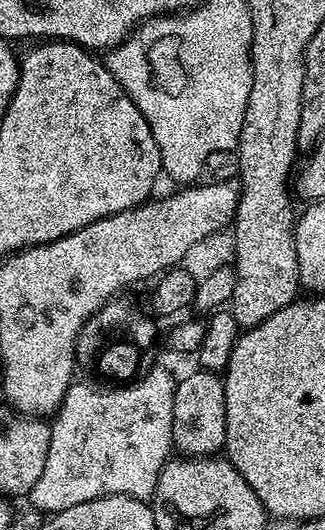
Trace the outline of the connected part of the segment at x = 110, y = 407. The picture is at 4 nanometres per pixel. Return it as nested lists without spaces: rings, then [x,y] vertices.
[[[153,366],[127,385],[112,385],[109,391],[73,382],[51,424],[46,469],[42,469],[30,496],[35,510],[55,513],[107,495],[151,500],[158,477],[174,451],[172,410],[177,380],[160,366]]]

